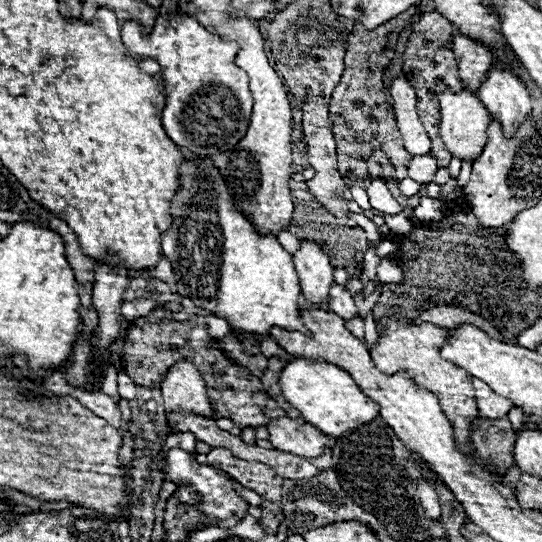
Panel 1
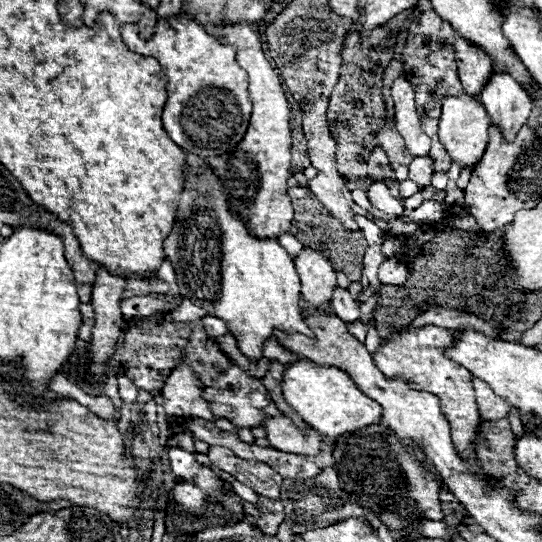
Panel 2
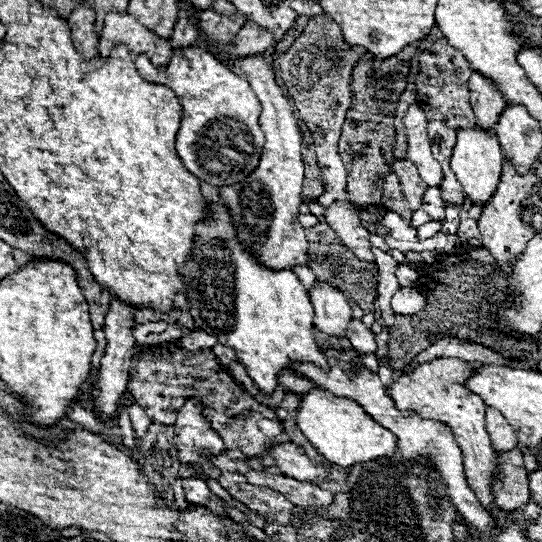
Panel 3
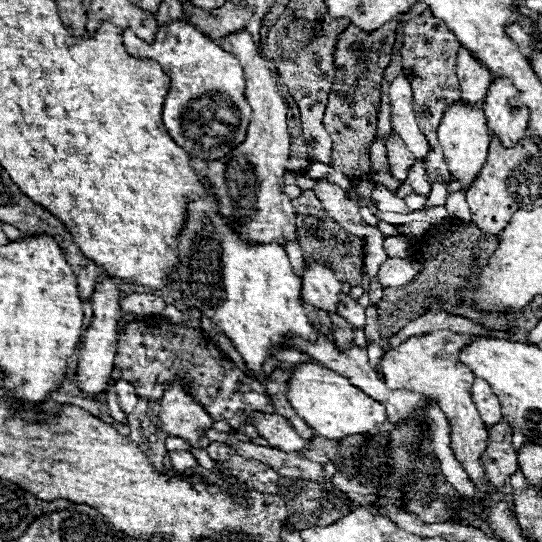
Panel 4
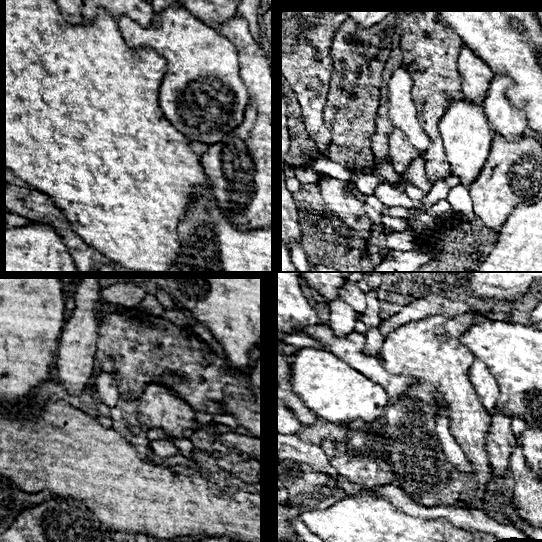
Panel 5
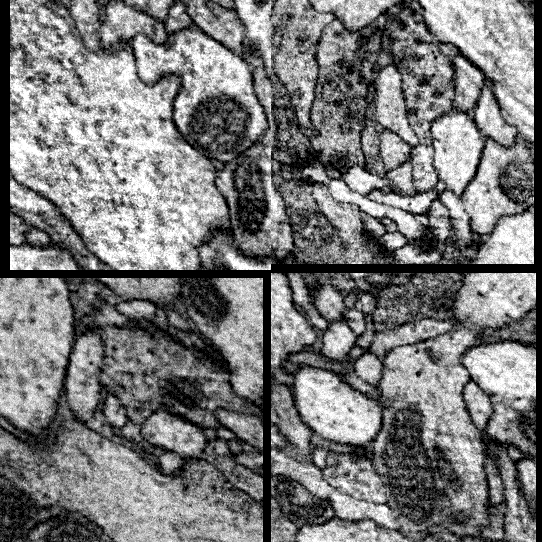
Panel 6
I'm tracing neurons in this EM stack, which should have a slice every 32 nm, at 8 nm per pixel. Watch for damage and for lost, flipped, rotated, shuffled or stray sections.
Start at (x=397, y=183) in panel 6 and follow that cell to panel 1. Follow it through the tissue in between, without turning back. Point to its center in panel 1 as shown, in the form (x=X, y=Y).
(x=422, y=169)

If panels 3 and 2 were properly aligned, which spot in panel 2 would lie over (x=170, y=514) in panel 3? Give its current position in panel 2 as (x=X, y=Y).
(x=158, y=486)

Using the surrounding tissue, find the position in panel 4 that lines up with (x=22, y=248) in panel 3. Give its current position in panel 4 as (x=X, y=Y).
(x=9, y=221)

